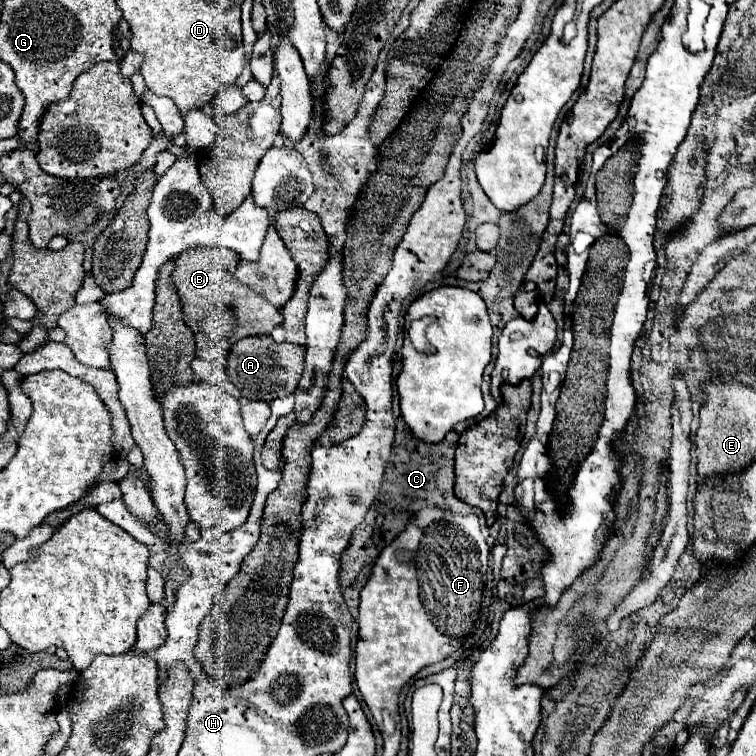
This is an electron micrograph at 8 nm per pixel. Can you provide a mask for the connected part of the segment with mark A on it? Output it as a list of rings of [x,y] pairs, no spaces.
[[[248,336],[232,344],[226,372],[234,386],[240,388],[242,396],[248,400],[272,402],[292,394],[304,370],[304,348],[288,342],[276,344],[270,336]]]

